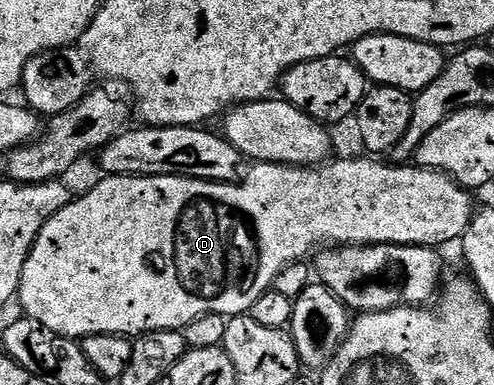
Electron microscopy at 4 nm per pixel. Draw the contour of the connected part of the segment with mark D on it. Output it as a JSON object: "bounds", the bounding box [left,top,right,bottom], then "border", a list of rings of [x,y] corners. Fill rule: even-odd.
{"bounds":[17,156,477,340],"border":[[[363,156],[367,158],[343,158],[340,162],[336,160],[328,161],[326,164],[320,165],[318,168],[309,166],[288,166],[277,162],[261,162],[256,161],[255,166],[251,171],[248,169],[238,180],[234,182],[206,182],[205,180],[197,180],[196,178],[178,178],[177,176],[161,176],[160,178],[124,178],[122,176],[103,176],[100,177],[100,182],[92,188],[88,194],[83,194],[76,197],[68,206],[61,208],[61,212],[57,212],[53,217],[46,222],[41,228],[41,232],[37,236],[37,240],[33,244],[33,248],[29,252],[29,260],[25,262],[23,275],[21,276],[21,284],[19,285],[19,293],[17,295],[18,305],[23,305],[22,313],[28,318],[37,320],[41,324],[45,324],[45,328],[53,328],[53,332],[57,332],[66,338],[74,338],[82,340],[89,336],[97,336],[98,334],[122,334],[124,336],[138,336],[148,334],[149,332],[157,332],[158,330],[183,330],[189,324],[193,324],[193,320],[197,320],[201,316],[209,316],[210,314],[222,314],[224,316],[243,316],[246,315],[252,308],[253,304],[257,304],[257,300],[261,300],[261,296],[265,296],[268,290],[272,289],[277,280],[277,276],[285,267],[290,266],[292,262],[302,262],[308,256],[314,255],[317,248],[334,248],[336,246],[376,246],[384,242],[385,244],[401,244],[402,246],[430,246],[432,248],[443,248],[446,242],[458,243],[465,231],[469,228],[472,218],[477,213],[477,206],[471,203],[472,195],[464,190],[458,182],[447,177],[446,174],[441,174],[437,170],[428,170],[418,164],[390,164],[386,166],[386,161],[376,160],[371,156]]]}

